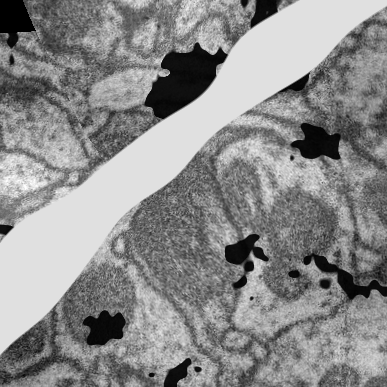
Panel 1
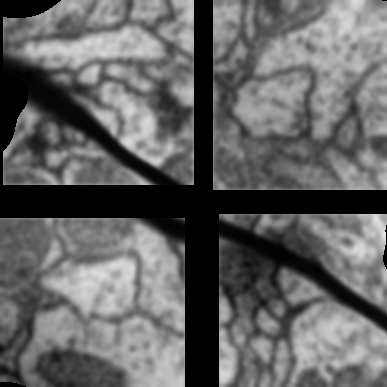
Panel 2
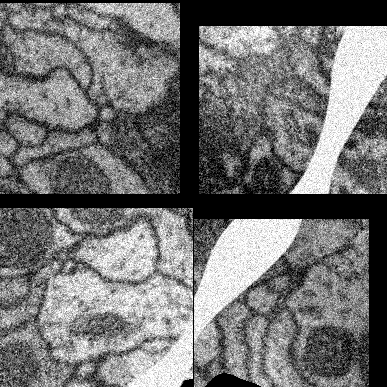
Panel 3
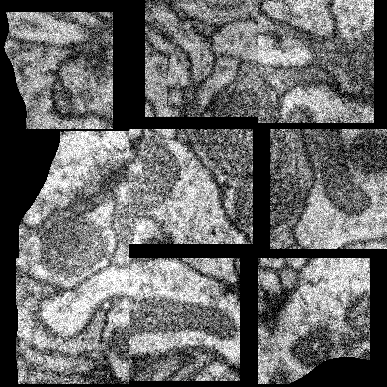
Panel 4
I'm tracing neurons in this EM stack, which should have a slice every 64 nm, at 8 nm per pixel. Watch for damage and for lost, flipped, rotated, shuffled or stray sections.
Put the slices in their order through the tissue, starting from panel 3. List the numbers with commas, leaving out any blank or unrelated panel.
3, 2, 4, 1

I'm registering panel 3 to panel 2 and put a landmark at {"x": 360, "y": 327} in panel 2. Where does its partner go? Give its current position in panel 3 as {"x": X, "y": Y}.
{"x": 363, "y": 281}

